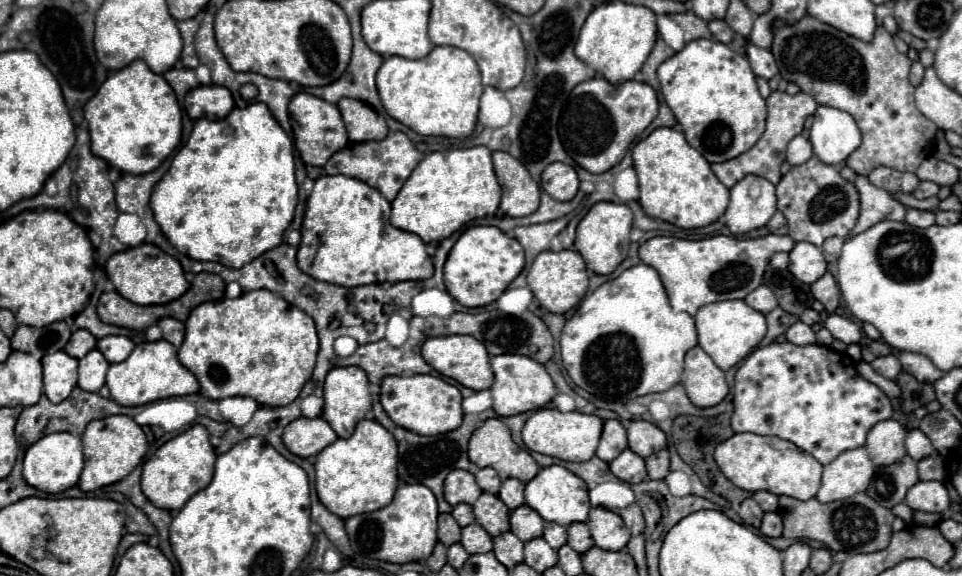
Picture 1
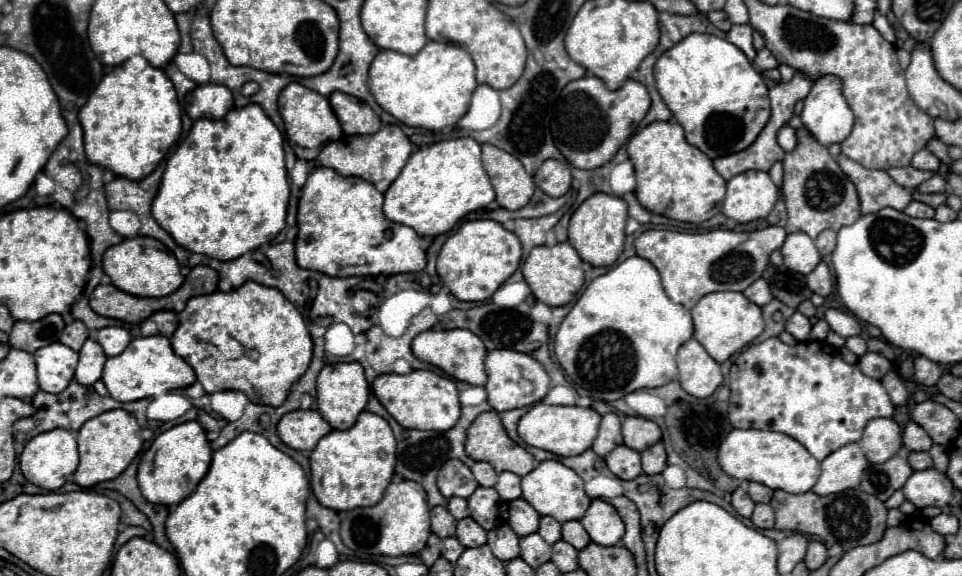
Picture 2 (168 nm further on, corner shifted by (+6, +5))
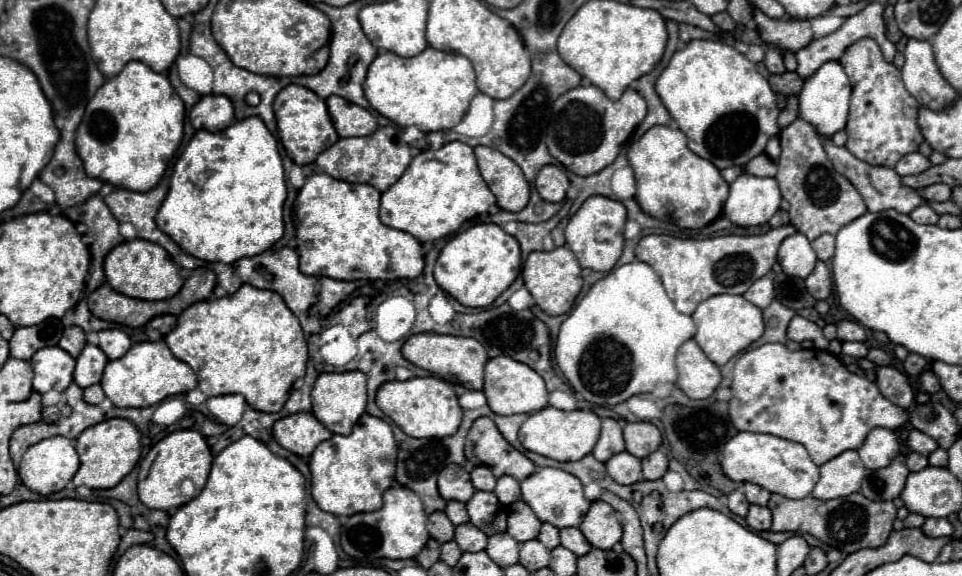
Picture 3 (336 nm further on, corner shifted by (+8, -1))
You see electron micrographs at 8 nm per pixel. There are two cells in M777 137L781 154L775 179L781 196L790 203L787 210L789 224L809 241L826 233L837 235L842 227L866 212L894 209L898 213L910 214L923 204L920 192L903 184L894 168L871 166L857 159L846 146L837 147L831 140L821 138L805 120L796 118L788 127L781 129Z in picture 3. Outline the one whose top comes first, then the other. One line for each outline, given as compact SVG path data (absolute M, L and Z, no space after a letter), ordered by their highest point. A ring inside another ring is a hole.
M796 118L788 127L781 129L777 137L781 154L775 179L781 196L790 203L787 213L795 232L802 233L809 241L826 233L835 236L842 227L868 212L856 187L832 166L824 149L824 139L810 123Z
M824 139L823 144L832 166L840 175L846 177L856 187L858 193L862 196L864 204L866 204L868 212L878 213L879 211L894 209L898 213L910 214L912 210L923 204L923 197L920 195L920 192L903 184L901 176L894 171L894 168L871 166L869 163L865 163L861 159L854 157L846 149L846 146L837 147L831 140Z

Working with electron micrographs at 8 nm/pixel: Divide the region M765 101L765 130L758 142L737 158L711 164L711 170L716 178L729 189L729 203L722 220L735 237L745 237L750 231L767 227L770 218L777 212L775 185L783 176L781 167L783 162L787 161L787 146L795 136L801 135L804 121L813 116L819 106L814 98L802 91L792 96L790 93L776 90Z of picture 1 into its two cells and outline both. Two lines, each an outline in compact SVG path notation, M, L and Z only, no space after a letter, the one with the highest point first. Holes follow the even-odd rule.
M776 90L765 101L767 105L765 130L758 142L737 158L732 158L732 160L727 160L727 162L711 164L711 170L716 175L716 178L728 189L734 187L746 175L761 176L761 178L766 178L766 180L770 181L771 184L778 184L781 176L783 176L781 167L783 162L787 161L788 144L795 136L801 135L804 129L804 121L809 116L813 116L819 106L814 98L802 91L792 96L790 93Z
M746 175L729 189L729 203L722 220L732 235L745 237L750 231L767 227L775 212L777 212L775 185L761 176Z

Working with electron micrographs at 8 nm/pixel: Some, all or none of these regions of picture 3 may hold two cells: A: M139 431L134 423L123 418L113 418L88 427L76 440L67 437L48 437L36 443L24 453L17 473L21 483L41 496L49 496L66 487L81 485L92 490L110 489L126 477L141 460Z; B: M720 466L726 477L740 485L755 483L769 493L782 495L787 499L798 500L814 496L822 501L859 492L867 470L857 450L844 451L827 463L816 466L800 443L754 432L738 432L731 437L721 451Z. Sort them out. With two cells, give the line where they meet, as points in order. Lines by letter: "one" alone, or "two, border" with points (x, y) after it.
A: two, border (74, 441), (79, 465), (70, 480), (71, 484)
B: two, border (819, 466), (818, 473), (820, 475), (811, 490), (811, 495)

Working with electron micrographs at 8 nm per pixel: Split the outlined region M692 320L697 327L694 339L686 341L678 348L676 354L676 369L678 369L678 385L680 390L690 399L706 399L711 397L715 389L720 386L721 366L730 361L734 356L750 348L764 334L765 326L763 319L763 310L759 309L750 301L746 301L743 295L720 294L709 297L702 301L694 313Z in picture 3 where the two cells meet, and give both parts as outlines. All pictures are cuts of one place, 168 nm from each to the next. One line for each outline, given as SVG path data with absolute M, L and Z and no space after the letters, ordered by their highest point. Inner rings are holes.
M724 293L709 297L696 307L692 320L697 327L694 341L718 368L749 349L750 344L760 339L765 330L763 310L746 301L743 295Z
M694 339L686 341L678 348L676 354L678 385L690 399L711 397L720 386L721 369L712 363L700 349Z

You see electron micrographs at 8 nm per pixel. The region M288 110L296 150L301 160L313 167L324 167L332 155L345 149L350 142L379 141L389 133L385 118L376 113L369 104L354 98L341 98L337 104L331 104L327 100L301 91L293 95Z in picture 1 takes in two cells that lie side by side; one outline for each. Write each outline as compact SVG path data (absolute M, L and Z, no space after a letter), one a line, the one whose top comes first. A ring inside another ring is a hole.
M301 91L293 95L288 110L294 133L293 143L301 156L301 160L306 165L324 167L332 155L345 149L346 145L350 143L346 125L342 120L337 104L331 104L327 100Z
M341 98L337 105L351 143L379 141L388 136L385 118L369 104L354 98Z

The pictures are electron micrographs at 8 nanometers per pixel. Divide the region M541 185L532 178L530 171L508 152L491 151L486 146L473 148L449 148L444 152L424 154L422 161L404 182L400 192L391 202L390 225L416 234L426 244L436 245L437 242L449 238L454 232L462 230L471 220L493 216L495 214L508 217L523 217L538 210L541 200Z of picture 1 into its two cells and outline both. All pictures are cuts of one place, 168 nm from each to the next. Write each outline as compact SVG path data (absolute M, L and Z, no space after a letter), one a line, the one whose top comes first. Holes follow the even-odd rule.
M486 146L449 148L424 154L391 202L390 225L416 234L426 244L449 238L471 220L498 214L502 187L495 174L492 151Z
M492 151L492 161L502 187L500 214L518 218L536 212L542 189L526 166L508 152Z

